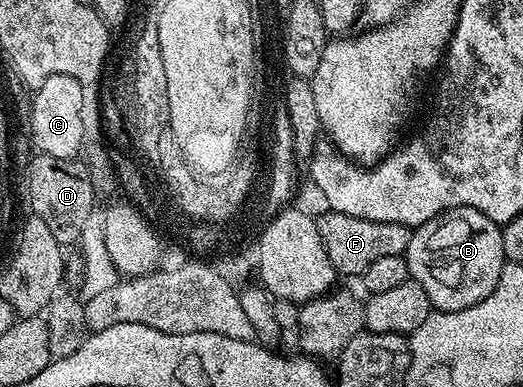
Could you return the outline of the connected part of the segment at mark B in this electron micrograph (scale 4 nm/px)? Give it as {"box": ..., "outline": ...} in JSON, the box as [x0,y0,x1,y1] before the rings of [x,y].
{"box":[403,206,506,312],"outline":[[[466,206],[443,212],[439,217],[416,227],[411,236],[411,244],[407,244],[403,257],[410,279],[418,282],[427,292],[430,307],[447,312],[459,312],[463,308],[471,308],[471,304],[479,304],[479,300],[486,298],[495,284],[499,284],[501,269],[506,264],[501,226],[483,216],[483,212]]]}

